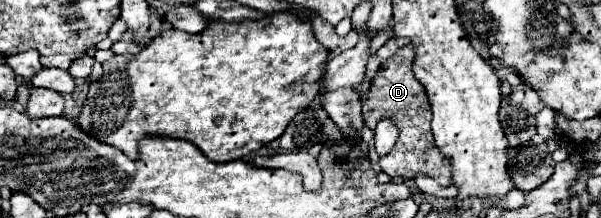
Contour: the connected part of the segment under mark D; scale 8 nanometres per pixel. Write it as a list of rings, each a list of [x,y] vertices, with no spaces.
[[[413,45],[401,47],[393,57],[381,63],[377,75],[371,81],[367,93],[363,93],[363,119],[367,127],[375,127],[381,119],[391,119],[399,127],[399,139],[393,151],[379,159],[383,171],[391,177],[413,179],[419,173],[433,177],[441,187],[451,185],[451,165],[449,159],[443,157],[439,147],[433,141],[431,133],[431,109],[429,99],[425,97],[425,87],[415,79],[413,73]]]

